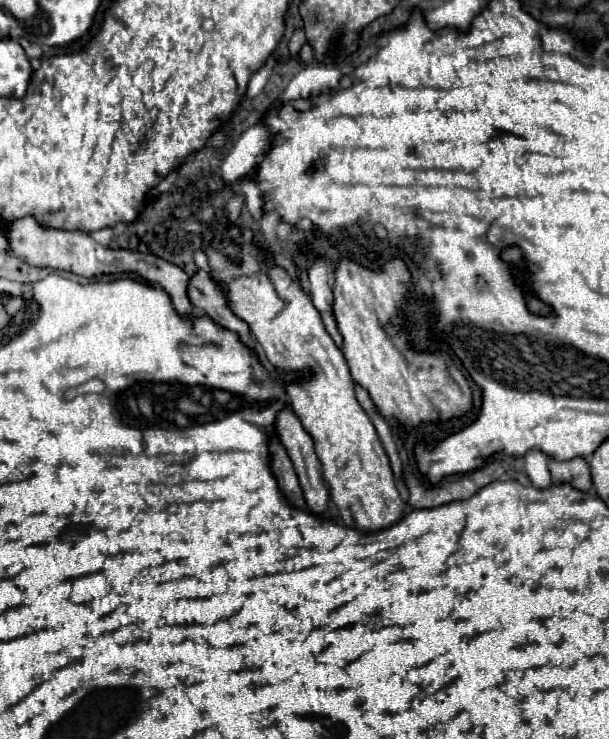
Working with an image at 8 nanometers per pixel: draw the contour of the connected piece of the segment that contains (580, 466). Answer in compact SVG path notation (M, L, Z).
M548 458L548 468L554 482L570 482L572 486L578 486L578 490L590 490L592 478L590 478L590 466L584 458L572 458L566 462L558 462L554 458Z

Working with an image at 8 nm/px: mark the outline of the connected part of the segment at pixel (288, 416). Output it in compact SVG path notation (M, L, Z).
M290 406L278 414L276 424L278 424L280 442L294 464L308 510L314 514L330 516L330 508L328 508L330 496L320 472L320 462L316 458L314 442L310 434L306 434L306 430L302 428L298 416L292 412Z

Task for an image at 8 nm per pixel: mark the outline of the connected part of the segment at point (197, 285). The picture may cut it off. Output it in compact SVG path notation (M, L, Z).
M198 270L190 278L188 298L196 312L208 314L214 322L218 322L218 326L238 332L242 342L246 346L254 348L248 326L240 318L234 318L234 314L230 314L230 310L226 310L226 298L222 298L222 290L218 290L218 286L214 286L214 280L210 278L210 274L206 270Z

